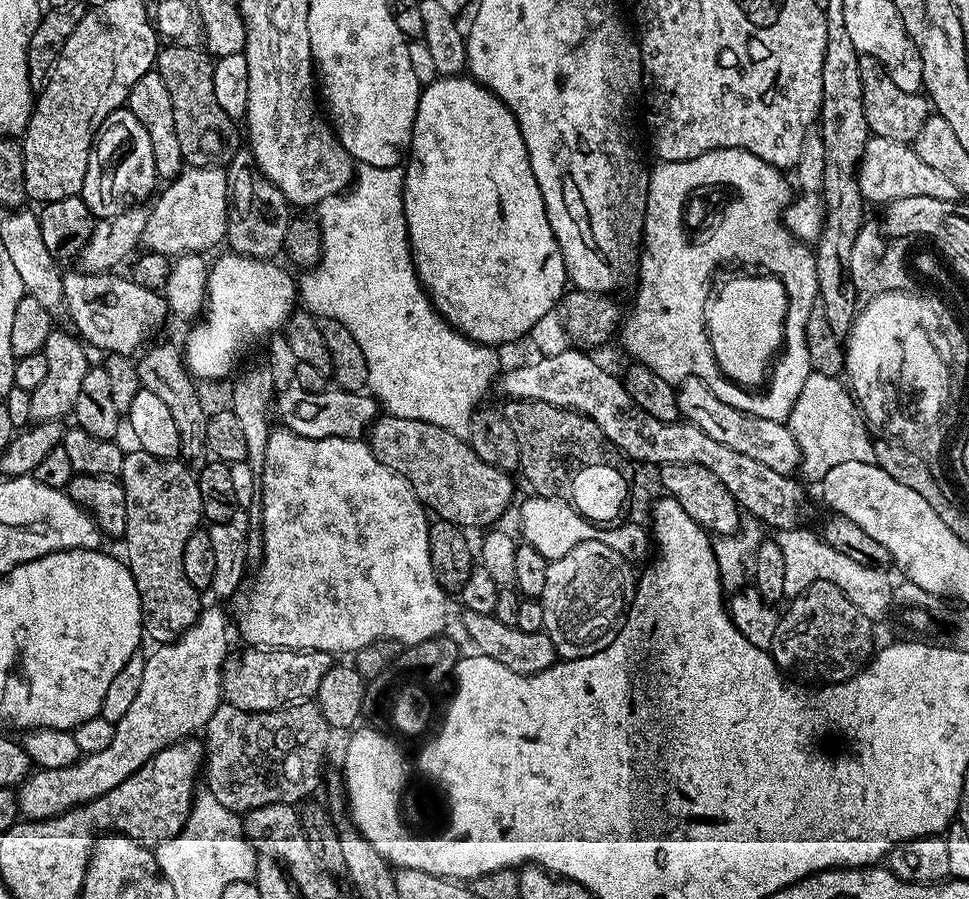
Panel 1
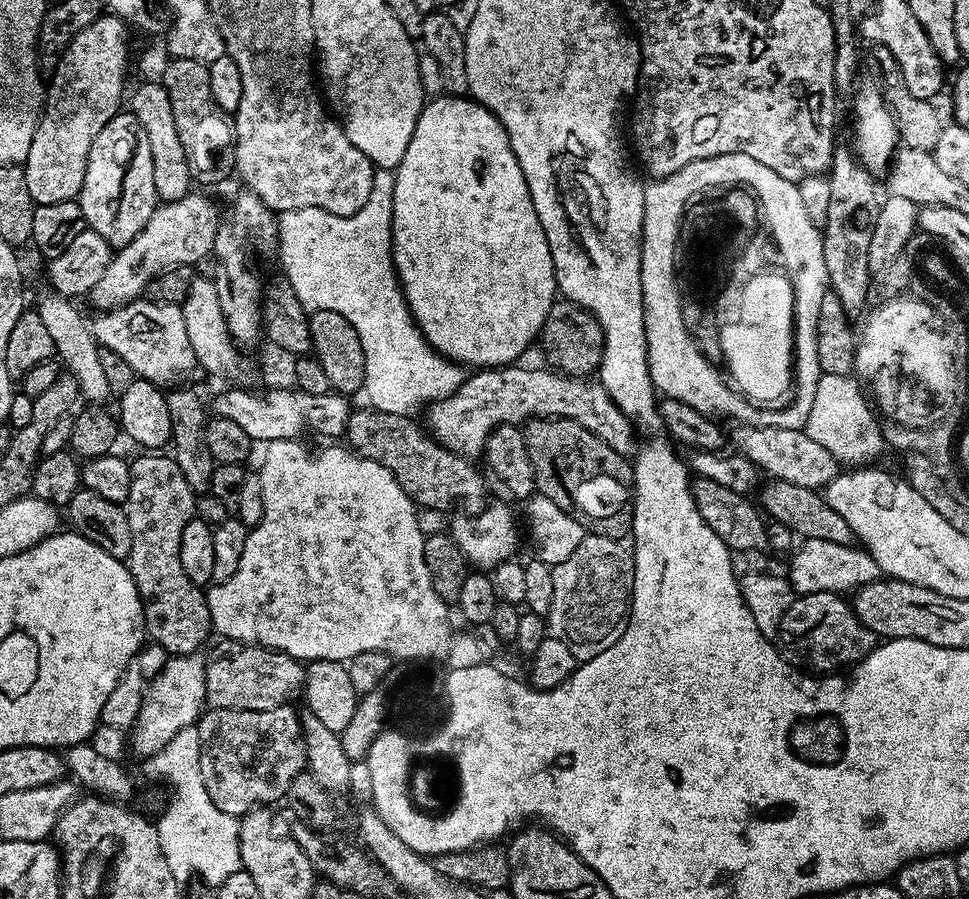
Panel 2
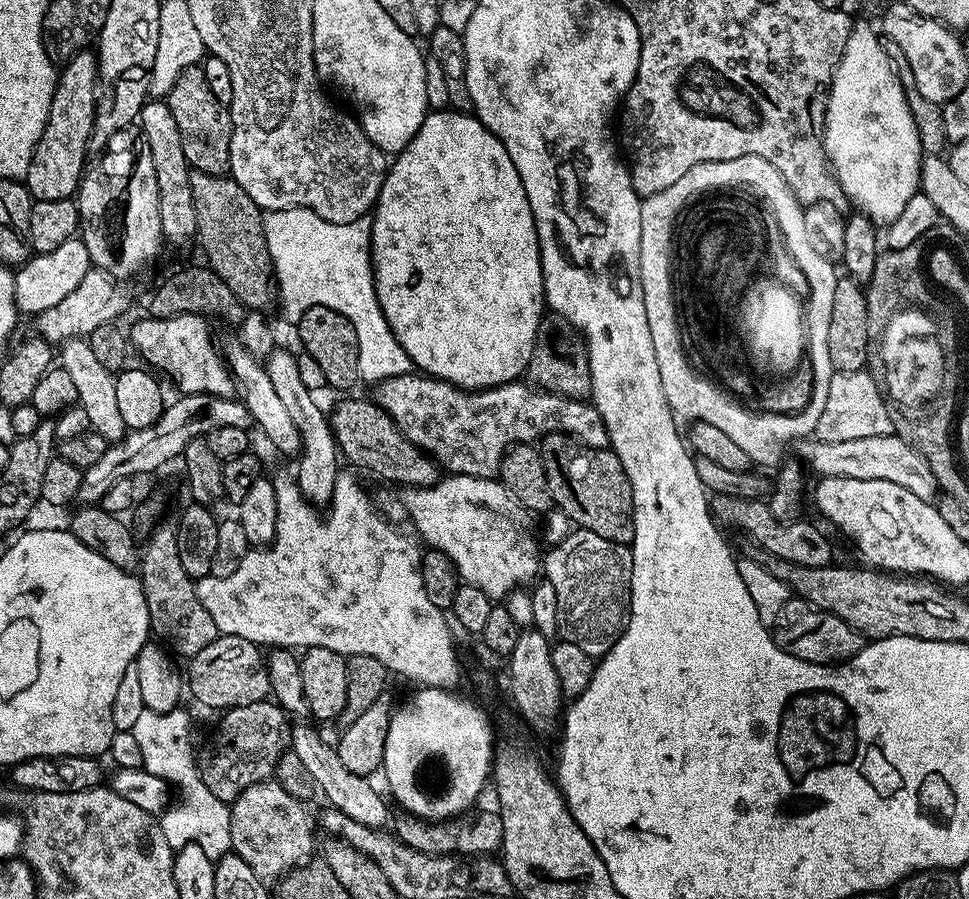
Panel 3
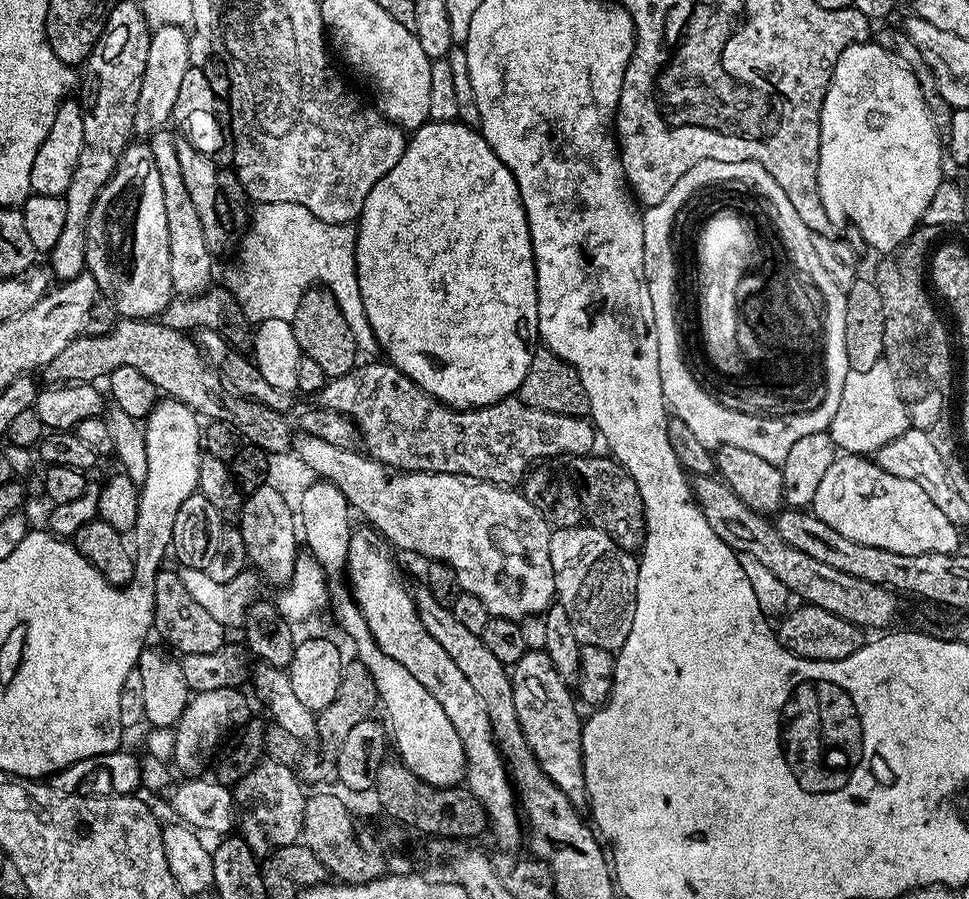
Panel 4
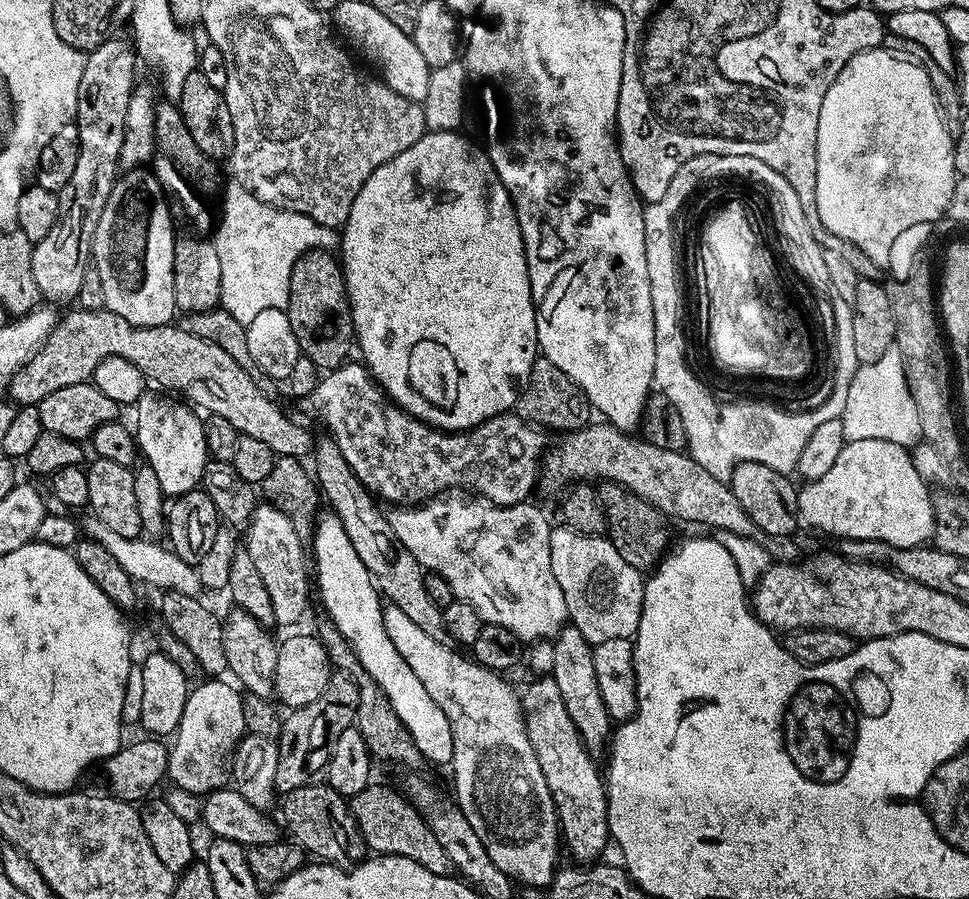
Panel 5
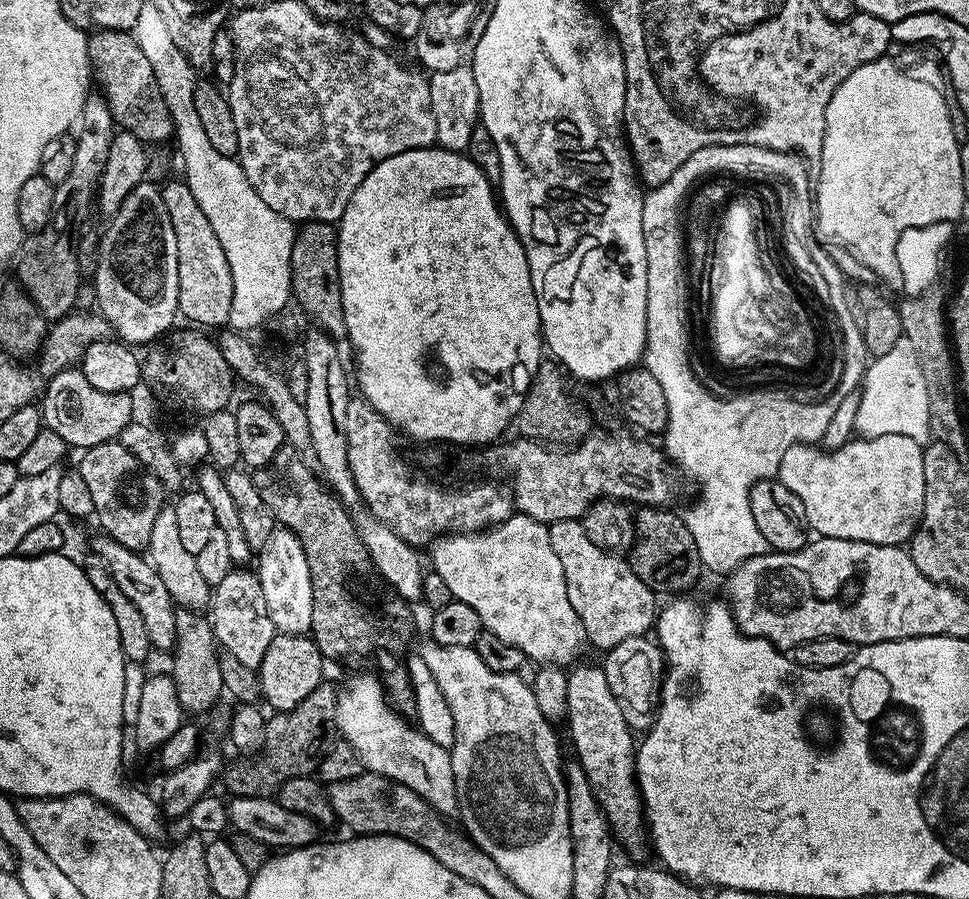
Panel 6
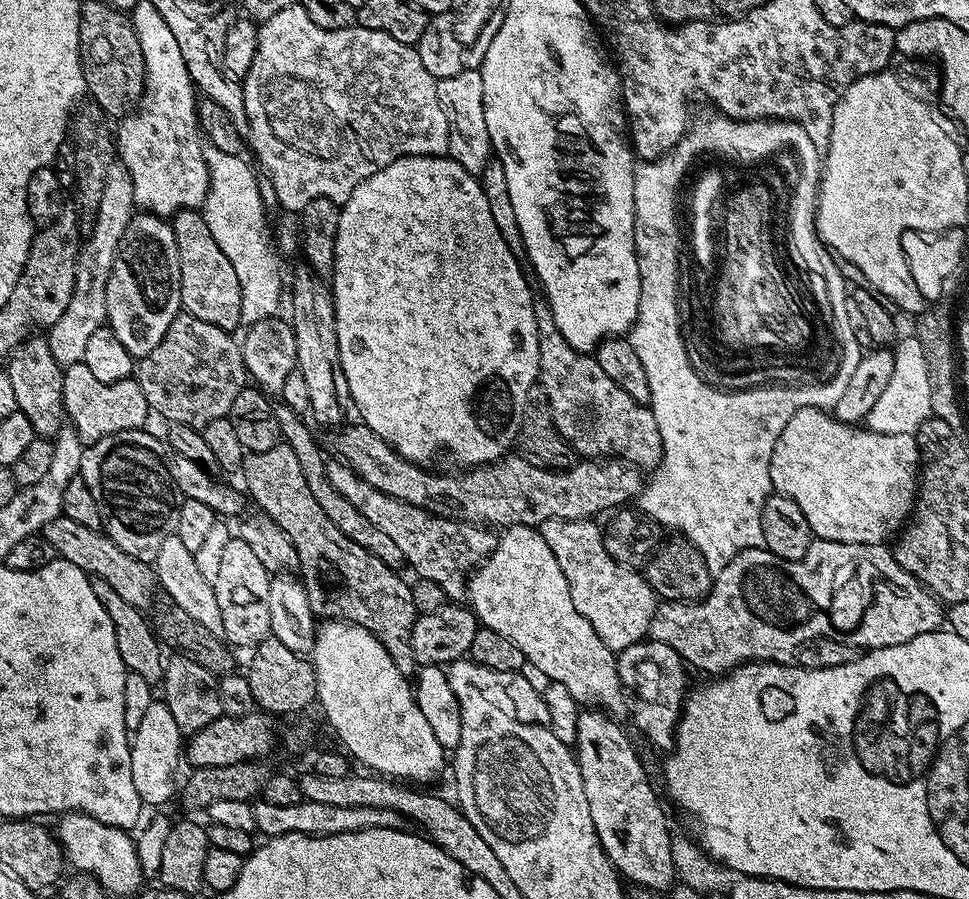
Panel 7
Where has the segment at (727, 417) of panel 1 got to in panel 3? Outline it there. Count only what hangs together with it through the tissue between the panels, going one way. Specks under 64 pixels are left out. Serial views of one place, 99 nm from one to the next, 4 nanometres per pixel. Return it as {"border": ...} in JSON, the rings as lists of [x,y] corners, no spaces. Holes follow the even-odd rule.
{"border":[[[895,433],[890,435],[871,435],[867,438],[854,438],[845,442],[828,443],[825,440],[817,440],[815,438],[805,438],[797,440],[794,444],[796,448],[796,457],[807,469],[818,474],[817,477],[848,477],[859,478],[867,481],[886,481],[894,482],[897,486],[906,486],[906,490],[910,490],[914,494],[918,494],[918,498],[926,501],[933,499],[932,495],[938,492],[934,472],[930,468],[928,460],[915,448],[914,444],[905,442],[904,439]]]}

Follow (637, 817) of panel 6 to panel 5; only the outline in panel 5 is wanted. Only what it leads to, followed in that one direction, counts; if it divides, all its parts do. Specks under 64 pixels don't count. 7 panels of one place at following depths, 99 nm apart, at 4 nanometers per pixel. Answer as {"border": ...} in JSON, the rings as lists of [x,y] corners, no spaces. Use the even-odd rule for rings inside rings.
{"border":[[[571,622],[552,640],[554,646],[554,670],[550,674],[553,682],[562,693],[562,702],[566,702],[566,710],[570,710],[570,718],[580,731],[589,752],[603,753],[606,741],[613,735],[614,721],[606,710],[606,702],[602,700],[602,690],[598,690],[598,674],[594,671],[594,645],[582,635],[582,630]]]}

